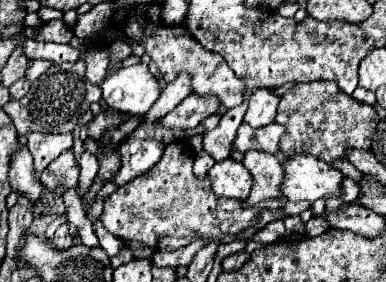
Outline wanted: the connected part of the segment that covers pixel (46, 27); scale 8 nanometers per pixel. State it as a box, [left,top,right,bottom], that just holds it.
[25,20,73,44]

